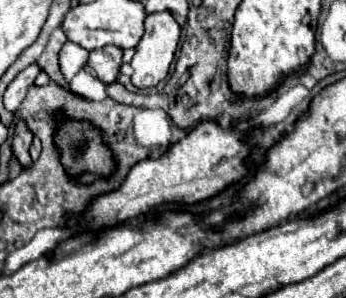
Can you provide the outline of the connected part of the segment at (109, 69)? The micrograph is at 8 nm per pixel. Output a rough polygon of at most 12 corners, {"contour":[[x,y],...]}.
{"contour":[[105,45],[89,53],[89,67],[103,83],[119,75],[123,51]]}

